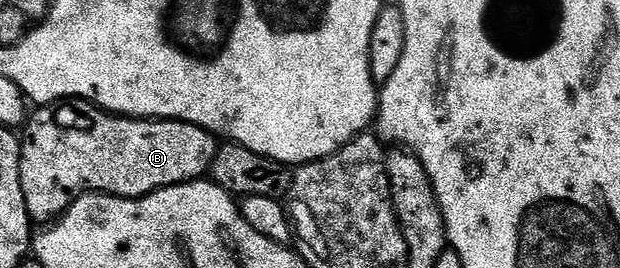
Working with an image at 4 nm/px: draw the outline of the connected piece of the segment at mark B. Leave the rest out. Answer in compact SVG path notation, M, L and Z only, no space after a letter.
M58 100L36 109L37 113L30 115L23 124L20 133L21 161L19 162L19 174L23 186L23 198L27 202L30 221L37 226L45 226L56 221L64 214L73 203L81 196L90 194L104 194L107 196L121 196L124 200L139 200L142 196L158 192L161 188L170 188L176 184L189 184L192 180L200 180L208 173L209 167L215 162L215 154L219 147L218 137L206 128L200 128L194 124L188 124L182 120L158 120L156 118L138 118L135 116L116 116L113 112L107 112L104 108L90 104L87 100Z

